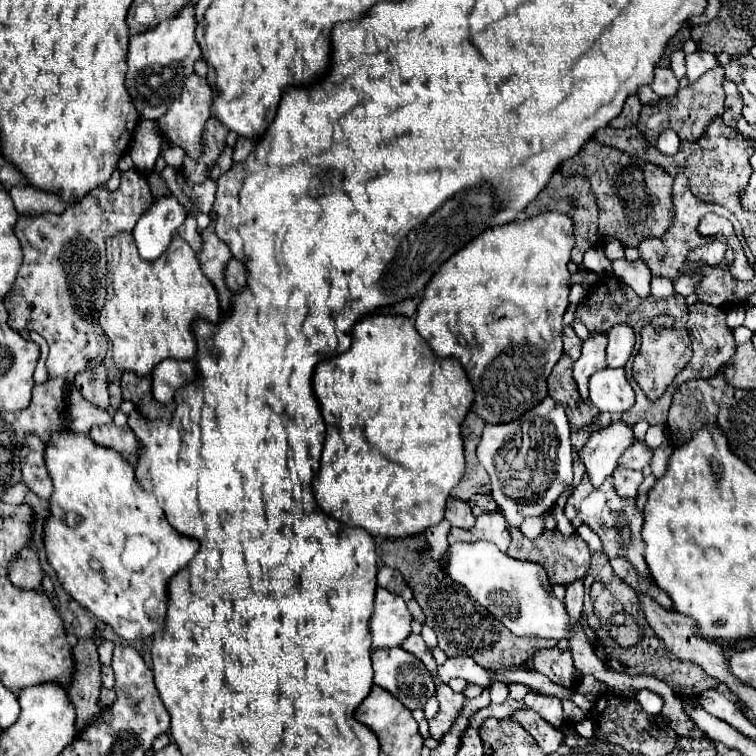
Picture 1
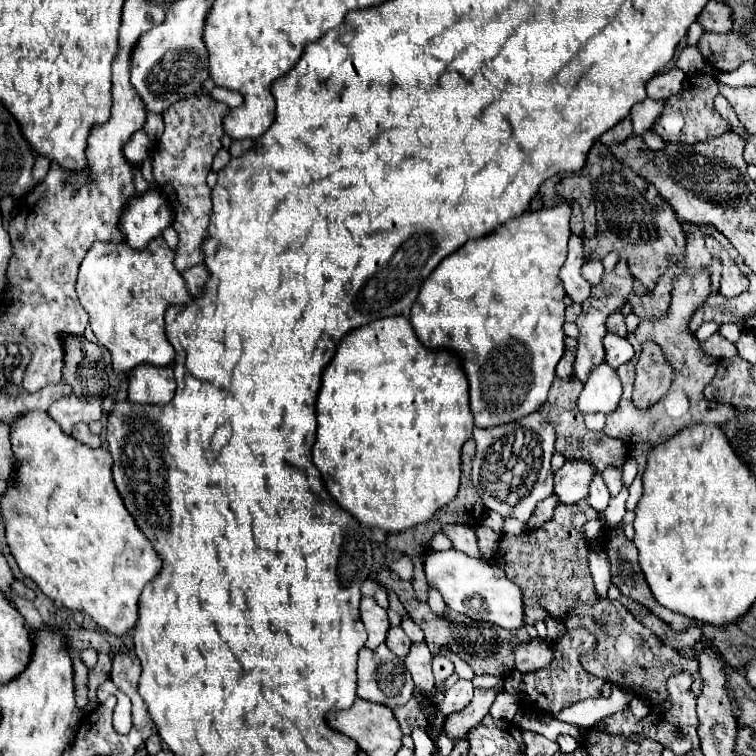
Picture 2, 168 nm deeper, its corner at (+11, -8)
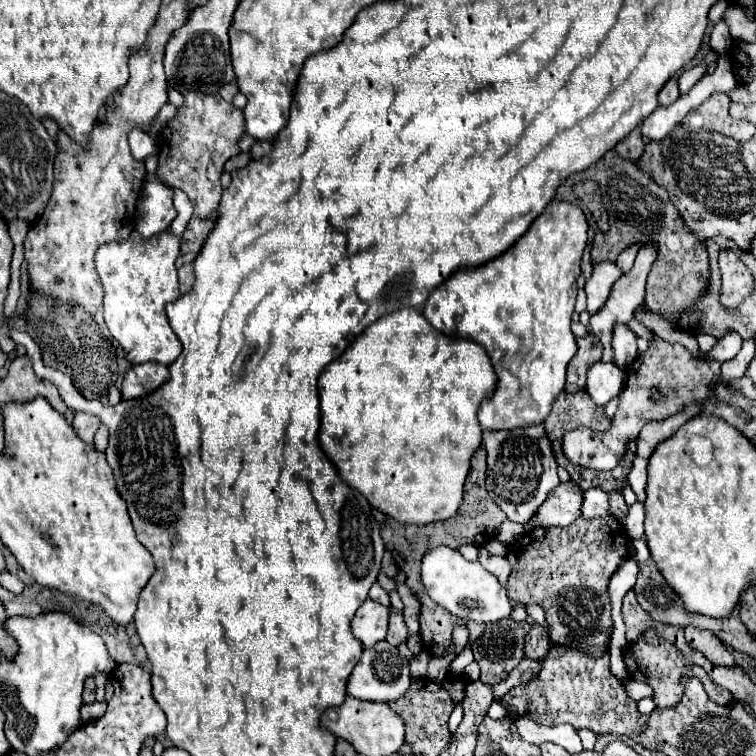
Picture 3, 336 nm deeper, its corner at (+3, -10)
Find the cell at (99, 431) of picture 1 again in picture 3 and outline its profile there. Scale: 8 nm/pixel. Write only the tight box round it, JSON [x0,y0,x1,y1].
[72,412,100,444]

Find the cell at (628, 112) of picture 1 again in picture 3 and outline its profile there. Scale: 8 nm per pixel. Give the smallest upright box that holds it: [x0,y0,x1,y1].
[616,128,644,162]

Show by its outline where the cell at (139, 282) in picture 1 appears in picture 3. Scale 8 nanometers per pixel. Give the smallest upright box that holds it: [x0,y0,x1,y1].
[96,230,182,366]

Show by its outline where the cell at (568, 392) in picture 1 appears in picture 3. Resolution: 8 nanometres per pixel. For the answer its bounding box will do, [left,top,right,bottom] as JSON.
[544,390,612,436]

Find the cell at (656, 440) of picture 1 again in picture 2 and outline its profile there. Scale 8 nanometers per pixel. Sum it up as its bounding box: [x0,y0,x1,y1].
[622,456,638,486]

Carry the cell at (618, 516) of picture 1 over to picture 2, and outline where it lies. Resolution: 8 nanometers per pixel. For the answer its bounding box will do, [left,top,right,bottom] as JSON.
[604,526,700,630]

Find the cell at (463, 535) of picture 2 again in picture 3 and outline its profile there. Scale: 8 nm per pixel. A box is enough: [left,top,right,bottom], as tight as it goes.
[478,546,512,586]

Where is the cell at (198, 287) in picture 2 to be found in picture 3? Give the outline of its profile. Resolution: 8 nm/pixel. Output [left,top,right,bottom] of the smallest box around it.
[178,264,194,294]

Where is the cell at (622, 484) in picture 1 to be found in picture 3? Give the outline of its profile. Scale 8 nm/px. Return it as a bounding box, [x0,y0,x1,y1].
[582,488,610,520]

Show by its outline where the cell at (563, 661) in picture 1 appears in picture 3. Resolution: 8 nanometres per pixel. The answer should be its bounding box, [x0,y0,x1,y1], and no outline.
[524,624,550,660]

